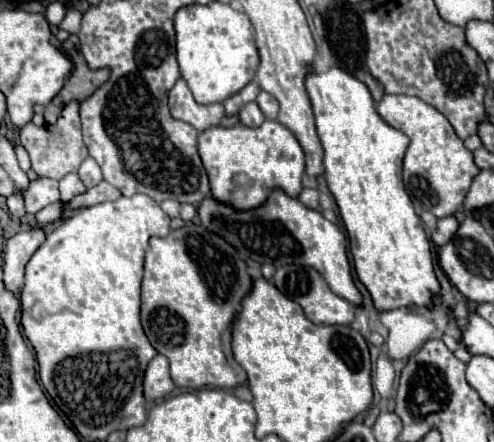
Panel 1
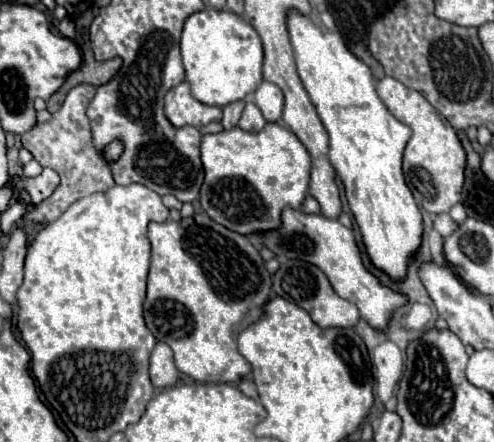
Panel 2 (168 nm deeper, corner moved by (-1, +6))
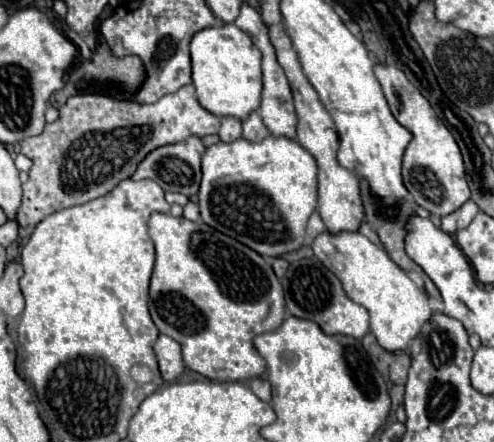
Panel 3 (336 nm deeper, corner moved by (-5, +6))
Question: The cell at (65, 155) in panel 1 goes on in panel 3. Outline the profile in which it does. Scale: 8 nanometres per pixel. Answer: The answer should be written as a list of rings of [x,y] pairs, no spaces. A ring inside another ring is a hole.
[[[182,86],[154,104],[122,102],[102,94],[72,96],[60,108],[56,122],[46,124],[40,136],[30,136],[20,144],[20,152],[32,160],[32,168],[24,184],[18,224],[36,226],[62,208],[100,198],[130,178],[154,148],[184,142],[188,136],[218,134],[218,128],[220,118],[200,106],[194,86]]]

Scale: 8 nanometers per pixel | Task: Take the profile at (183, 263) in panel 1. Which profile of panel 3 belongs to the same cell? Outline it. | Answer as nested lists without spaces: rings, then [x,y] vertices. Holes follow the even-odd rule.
[[[154,212],[148,220],[148,232],[156,246],[156,264],[149,285],[150,314],[160,334],[178,340],[182,344],[184,364],[210,380],[244,382],[262,376],[266,372],[266,362],[254,348],[252,340],[262,332],[274,332],[286,318],[282,286],[272,266],[248,246],[220,234],[204,222]]]

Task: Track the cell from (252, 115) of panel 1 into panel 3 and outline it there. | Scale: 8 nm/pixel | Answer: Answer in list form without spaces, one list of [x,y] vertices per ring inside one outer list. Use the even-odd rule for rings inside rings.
[[[252,112],[248,116],[248,120],[242,122],[242,136],[250,142],[262,142],[268,136],[268,130],[266,130],[262,118],[258,116],[258,112]]]

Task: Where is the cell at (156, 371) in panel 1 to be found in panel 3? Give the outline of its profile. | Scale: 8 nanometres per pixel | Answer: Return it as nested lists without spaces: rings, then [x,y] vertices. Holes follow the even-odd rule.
[[[160,334],[158,340],[156,340],[156,344],[154,344],[154,352],[156,352],[156,358],[158,358],[160,374],[162,374],[162,378],[166,382],[176,380],[184,372],[180,344],[174,338]]]

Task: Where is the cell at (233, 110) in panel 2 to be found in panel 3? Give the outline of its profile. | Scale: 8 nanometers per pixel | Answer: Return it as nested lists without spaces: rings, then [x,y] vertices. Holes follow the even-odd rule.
[[[222,118],[222,128],[218,132],[222,142],[234,142],[242,136],[242,122],[236,118]]]

